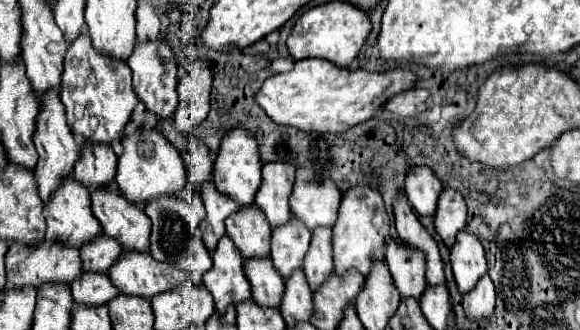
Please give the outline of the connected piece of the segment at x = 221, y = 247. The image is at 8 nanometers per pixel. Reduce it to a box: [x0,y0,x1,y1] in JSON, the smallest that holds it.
[203,235,251,311]

